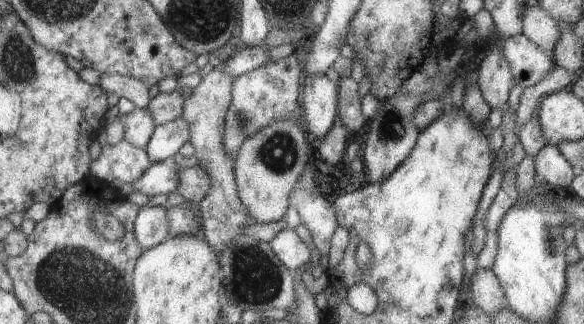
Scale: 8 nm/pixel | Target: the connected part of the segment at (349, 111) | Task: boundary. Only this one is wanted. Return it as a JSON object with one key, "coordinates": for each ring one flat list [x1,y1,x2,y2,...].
{"coordinates":[[345,76,339,79,338,86,338,104,336,107,336,117,349,131,353,138,357,130,366,123,367,118,359,110,359,93,357,84,359,81,353,80,351,76]]}

